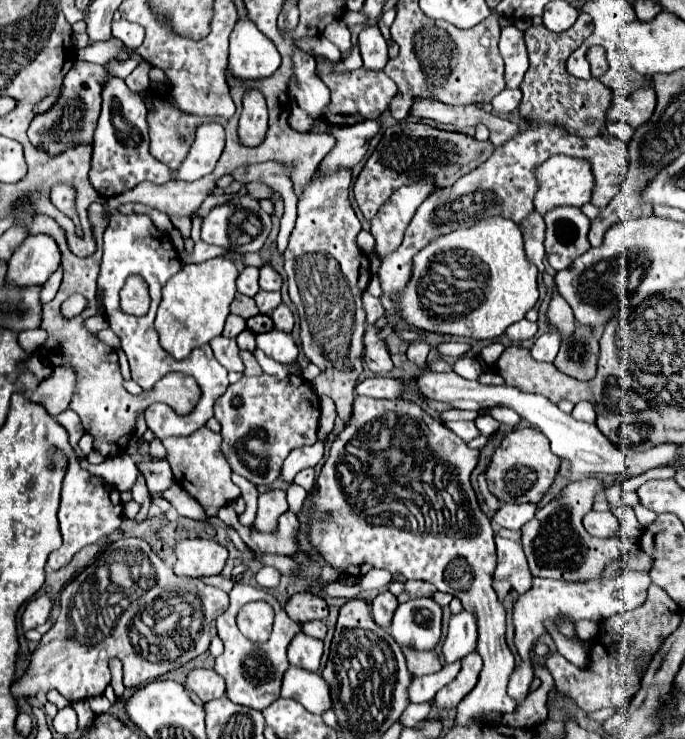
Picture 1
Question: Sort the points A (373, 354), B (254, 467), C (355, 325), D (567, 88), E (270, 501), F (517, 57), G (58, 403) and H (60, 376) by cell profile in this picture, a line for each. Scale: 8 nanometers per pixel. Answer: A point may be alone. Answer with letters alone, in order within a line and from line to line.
A
B
C
D
E
F
G H

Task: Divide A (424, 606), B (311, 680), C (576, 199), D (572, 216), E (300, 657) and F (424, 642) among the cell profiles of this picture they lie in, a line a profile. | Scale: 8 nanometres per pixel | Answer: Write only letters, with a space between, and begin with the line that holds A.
A F
B
C
D
E

